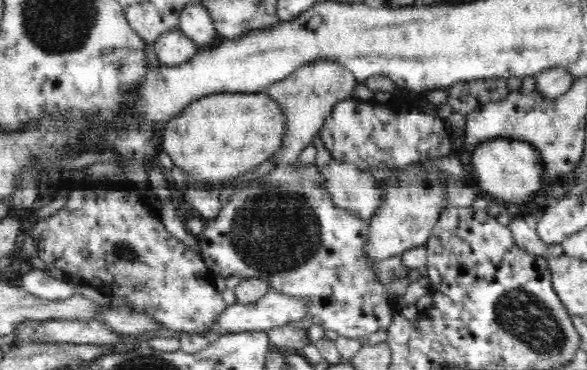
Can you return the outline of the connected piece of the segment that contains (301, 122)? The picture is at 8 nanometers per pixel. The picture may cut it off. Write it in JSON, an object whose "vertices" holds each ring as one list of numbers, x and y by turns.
{"vertices":[[318,59,299,66,286,78,271,84,266,94,274,102,282,102,282,110,286,110,286,118,290,118,290,126,286,126,286,146,282,148,282,154,278,154,278,158,271,158,272,168,295,164,302,150,316,142,334,106,352,97,354,86,358,82,355,74,341,63,334,62,333,59]]}

